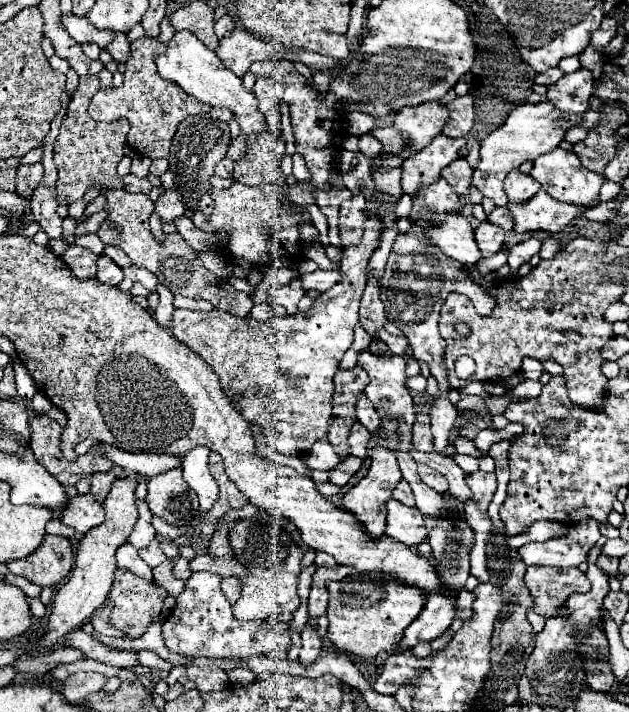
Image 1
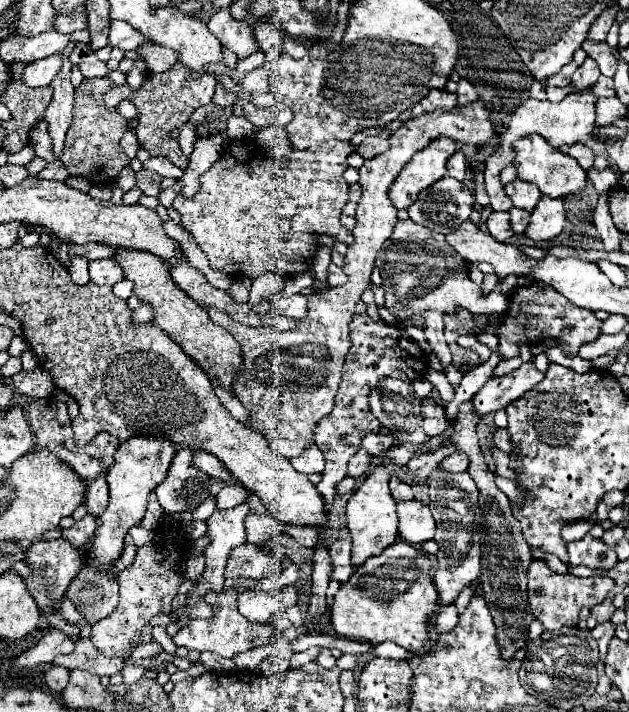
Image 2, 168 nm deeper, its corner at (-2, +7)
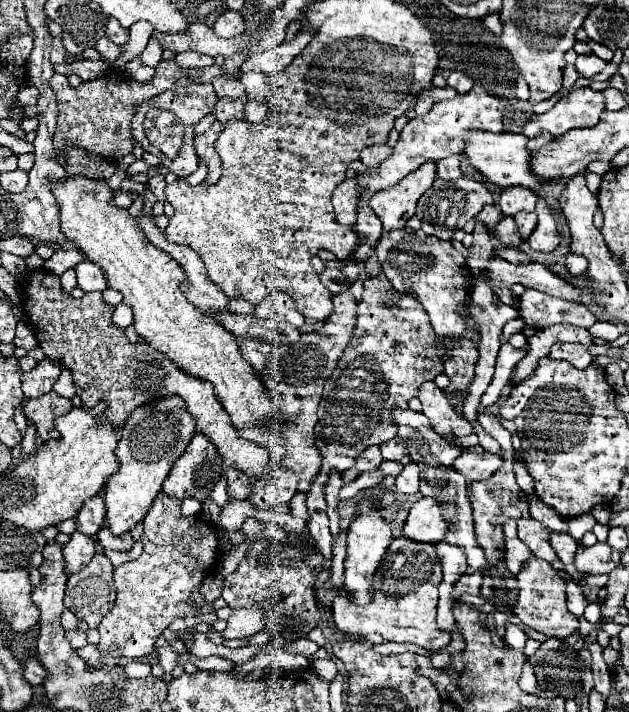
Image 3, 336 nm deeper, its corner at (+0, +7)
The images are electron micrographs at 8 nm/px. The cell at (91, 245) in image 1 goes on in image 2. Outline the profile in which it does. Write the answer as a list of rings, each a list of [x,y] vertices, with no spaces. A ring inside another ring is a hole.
[[[125,167],[119,175],[117,175],[117,185],[123,187],[123,191],[129,191],[135,187],[135,171],[131,167]]]

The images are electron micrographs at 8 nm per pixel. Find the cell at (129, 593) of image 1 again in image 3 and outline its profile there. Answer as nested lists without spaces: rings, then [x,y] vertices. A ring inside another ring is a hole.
[[[159,493],[147,513],[143,527],[143,553],[139,559],[123,563],[115,569],[113,581],[117,599],[113,609],[103,617],[97,631],[101,641],[99,653],[119,651],[121,657],[137,659],[153,653],[157,637],[177,617],[193,617],[203,605],[199,585],[205,575],[211,573],[217,559],[215,527],[205,523],[201,517],[185,517],[179,511],[179,501]],[[189,599],[195,605],[189,605]]]

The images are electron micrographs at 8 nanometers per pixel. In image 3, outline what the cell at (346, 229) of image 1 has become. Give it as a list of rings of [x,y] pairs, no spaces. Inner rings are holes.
[[[345,179],[333,191],[333,207],[337,223],[353,225],[355,223],[355,201],[359,201],[359,187],[355,179]]]

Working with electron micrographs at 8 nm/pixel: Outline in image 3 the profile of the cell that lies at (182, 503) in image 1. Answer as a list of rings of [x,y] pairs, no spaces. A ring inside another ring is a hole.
[[[195,433],[185,453],[175,461],[171,473],[167,475],[163,493],[179,501],[185,497],[195,497],[197,501],[205,503],[213,487],[213,481],[209,477],[217,477],[219,481],[223,473],[221,467],[223,459],[211,441],[207,441],[207,437],[201,433]]]

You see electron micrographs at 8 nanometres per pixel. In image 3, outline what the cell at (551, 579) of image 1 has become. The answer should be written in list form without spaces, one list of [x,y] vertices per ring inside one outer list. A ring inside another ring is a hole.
[[[531,557],[519,571],[519,599],[515,607],[515,615],[521,619],[523,625],[551,637],[569,637],[575,629],[579,629],[579,619],[569,613],[565,601],[567,601],[567,583],[557,575],[557,571],[551,567],[551,563]]]

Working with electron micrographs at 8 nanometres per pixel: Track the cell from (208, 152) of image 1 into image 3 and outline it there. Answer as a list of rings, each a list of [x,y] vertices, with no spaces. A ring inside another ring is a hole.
[[[245,97],[243,99],[237,99],[237,101],[219,99],[215,103],[215,107],[213,107],[213,115],[221,123],[225,123],[229,119],[243,119],[243,103],[245,103]]]

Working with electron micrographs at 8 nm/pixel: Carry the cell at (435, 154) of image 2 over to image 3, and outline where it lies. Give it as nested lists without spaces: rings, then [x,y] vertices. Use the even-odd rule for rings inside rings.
[[[425,161],[419,169],[411,171],[391,189],[379,191],[371,197],[371,207],[383,221],[385,231],[405,227],[407,219],[415,215],[419,197],[433,185],[435,177],[437,177],[435,163]]]

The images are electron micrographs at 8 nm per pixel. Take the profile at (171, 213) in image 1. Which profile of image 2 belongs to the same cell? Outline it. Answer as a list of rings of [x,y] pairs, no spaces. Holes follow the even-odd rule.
[[[225,131],[213,133],[209,137],[201,137],[201,139],[195,141],[193,153],[189,155],[189,167],[185,169],[185,175],[181,177],[181,181],[183,181],[181,195],[193,197],[201,189],[199,177],[203,173],[207,173],[211,169],[211,165],[219,159],[223,143],[227,143],[227,133]]]

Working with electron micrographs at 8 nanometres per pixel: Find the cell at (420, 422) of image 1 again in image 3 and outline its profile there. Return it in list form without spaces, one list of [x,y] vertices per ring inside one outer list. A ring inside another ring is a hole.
[[[423,383],[419,389],[419,401],[423,403],[423,413],[427,415],[433,431],[441,437],[455,435],[463,437],[471,433],[471,423],[455,413],[451,405],[447,405],[445,393],[435,383]]]

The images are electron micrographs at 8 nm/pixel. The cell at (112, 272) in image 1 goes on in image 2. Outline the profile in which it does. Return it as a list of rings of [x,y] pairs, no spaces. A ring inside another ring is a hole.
[[[101,259],[89,263],[89,277],[95,285],[115,285],[123,279],[123,271],[113,259]]]

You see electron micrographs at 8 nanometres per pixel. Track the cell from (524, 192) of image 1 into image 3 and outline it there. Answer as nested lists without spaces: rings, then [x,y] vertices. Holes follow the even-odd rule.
[[[507,187],[501,193],[499,207],[503,215],[515,215],[519,211],[535,211],[535,201],[537,201],[537,195],[531,189]]]

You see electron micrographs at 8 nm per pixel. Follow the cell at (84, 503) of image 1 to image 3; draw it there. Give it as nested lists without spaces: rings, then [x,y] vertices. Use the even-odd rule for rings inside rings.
[[[81,531],[71,533],[71,541],[67,545],[63,545],[63,557],[67,563],[67,573],[77,573],[81,571],[91,557],[95,555],[95,539],[83,535]]]

